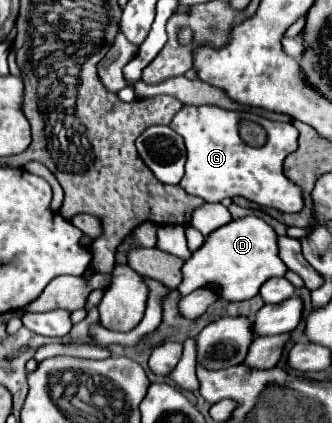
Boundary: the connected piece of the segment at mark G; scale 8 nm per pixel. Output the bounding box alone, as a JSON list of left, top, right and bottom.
[170,107,302,213]

